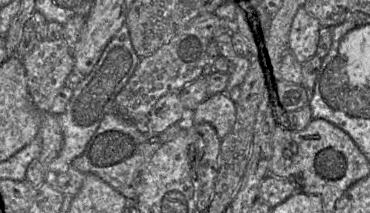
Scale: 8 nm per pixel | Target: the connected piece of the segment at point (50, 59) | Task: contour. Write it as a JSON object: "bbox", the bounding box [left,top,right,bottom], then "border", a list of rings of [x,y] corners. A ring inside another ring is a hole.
{"bbox":[21,36,74,113],"border":[[[63,36],[56,40],[44,39],[21,59],[27,78],[31,99],[41,113],[50,112],[59,90],[66,85],[67,78],[74,70],[74,58]]]}

